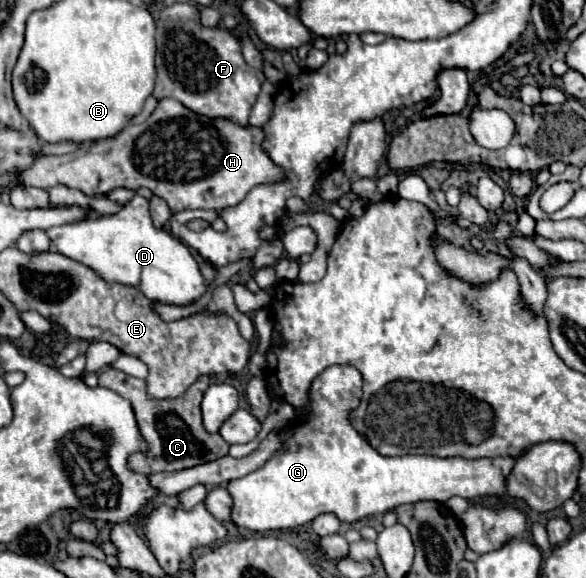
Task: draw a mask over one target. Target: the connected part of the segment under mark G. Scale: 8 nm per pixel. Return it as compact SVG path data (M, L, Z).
M330 366L310 386L308 406L296 408L294 420L288 424L290 436L282 442L280 450L258 470L244 478L232 480L228 492L234 498L232 522L252 532L298 528L312 522L318 514L332 512L342 522L356 522L366 516L384 514L402 504L414 504L422 500L446 502L452 496L476 500L480 496L504 496L508 476L518 458L496 456L496 458L438 458L438 456L382 456L368 440L358 434L350 424L350 412L360 404L362 398L362 374L354 366Z

